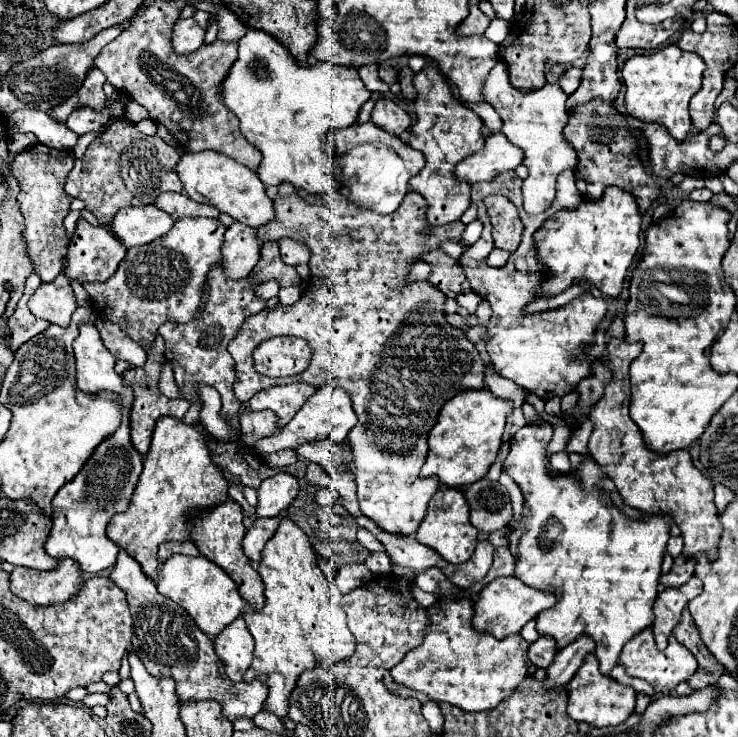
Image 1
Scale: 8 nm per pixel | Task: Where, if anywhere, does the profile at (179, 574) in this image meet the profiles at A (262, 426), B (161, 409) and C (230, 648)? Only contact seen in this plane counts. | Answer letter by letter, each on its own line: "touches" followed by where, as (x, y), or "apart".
A: apart
B: apart
C: touches (227, 625)

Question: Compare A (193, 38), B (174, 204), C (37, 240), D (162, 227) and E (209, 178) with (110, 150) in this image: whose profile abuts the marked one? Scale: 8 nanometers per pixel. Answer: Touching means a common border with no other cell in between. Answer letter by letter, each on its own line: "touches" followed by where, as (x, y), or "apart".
A: apart
B: touches (167, 191)
C: touches (66, 179)
D: touches (128, 205)
E: touches (177, 173)

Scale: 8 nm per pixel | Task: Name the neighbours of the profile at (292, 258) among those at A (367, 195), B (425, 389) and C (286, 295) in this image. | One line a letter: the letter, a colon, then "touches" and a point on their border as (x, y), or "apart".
A: apart
B: touches (301, 241)
C: apart

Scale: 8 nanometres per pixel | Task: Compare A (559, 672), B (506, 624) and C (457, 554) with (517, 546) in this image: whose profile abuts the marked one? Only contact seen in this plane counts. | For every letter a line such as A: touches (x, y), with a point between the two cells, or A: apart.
A: touches (578, 637)
B: touches (539, 589)
C: apart

